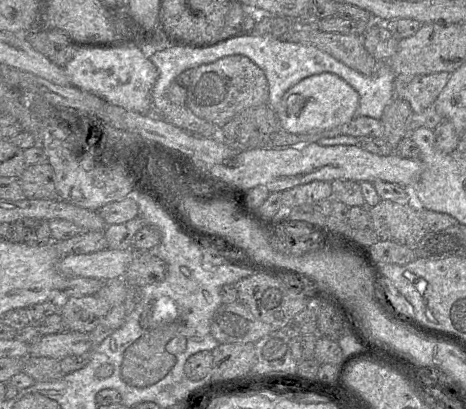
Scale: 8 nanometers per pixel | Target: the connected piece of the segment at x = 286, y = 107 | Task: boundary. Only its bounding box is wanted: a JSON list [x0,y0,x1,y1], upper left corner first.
[275,73,359,133]

